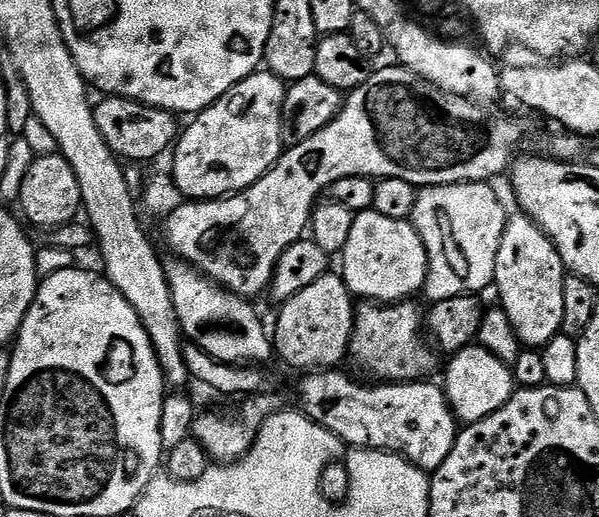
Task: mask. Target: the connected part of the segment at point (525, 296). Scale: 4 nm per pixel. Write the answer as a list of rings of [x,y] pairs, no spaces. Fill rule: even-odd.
[[[509,216],[498,247],[494,289],[500,292],[499,308],[510,319],[521,346],[542,347],[561,332],[562,283],[565,276],[562,259],[548,236],[529,217]]]

